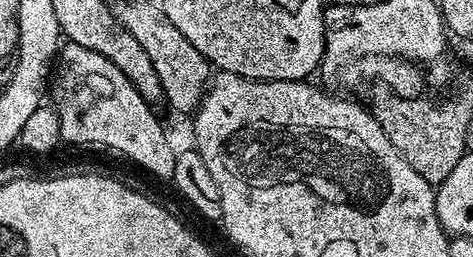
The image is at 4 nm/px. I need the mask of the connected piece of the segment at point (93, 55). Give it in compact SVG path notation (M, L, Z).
M66 41L55 58L55 69L51 74L51 105L59 116L61 141L73 146L102 146L130 158L157 178L172 179L177 154L174 153L166 127L161 127L150 103L139 96L139 92L99 52L82 48L80 44Z

